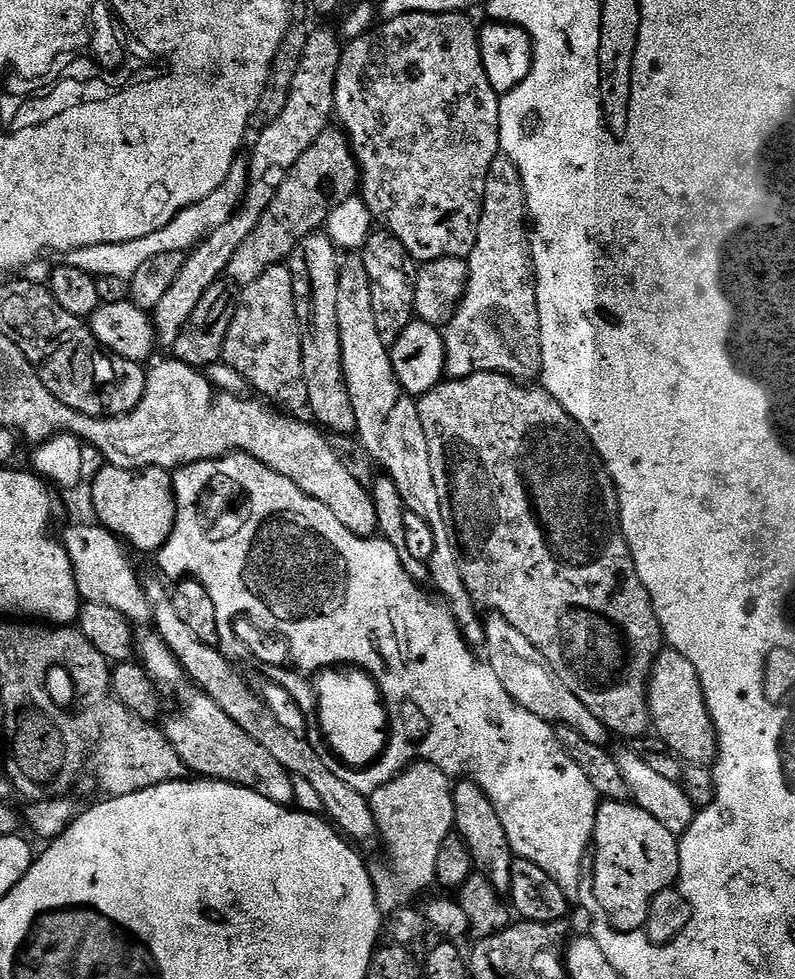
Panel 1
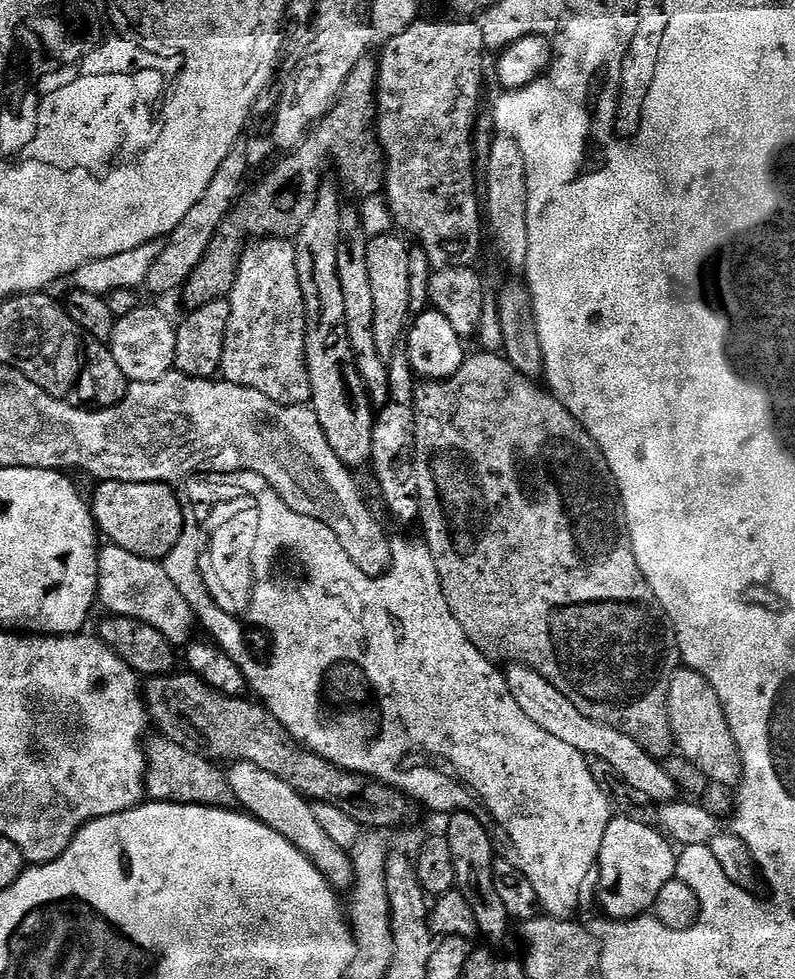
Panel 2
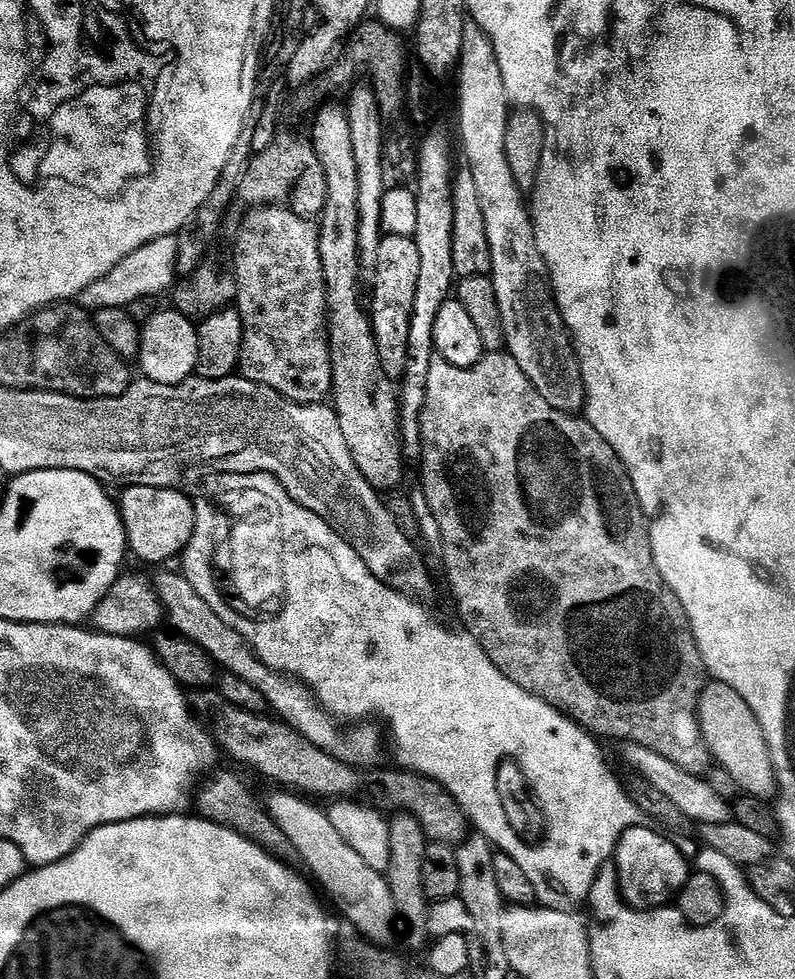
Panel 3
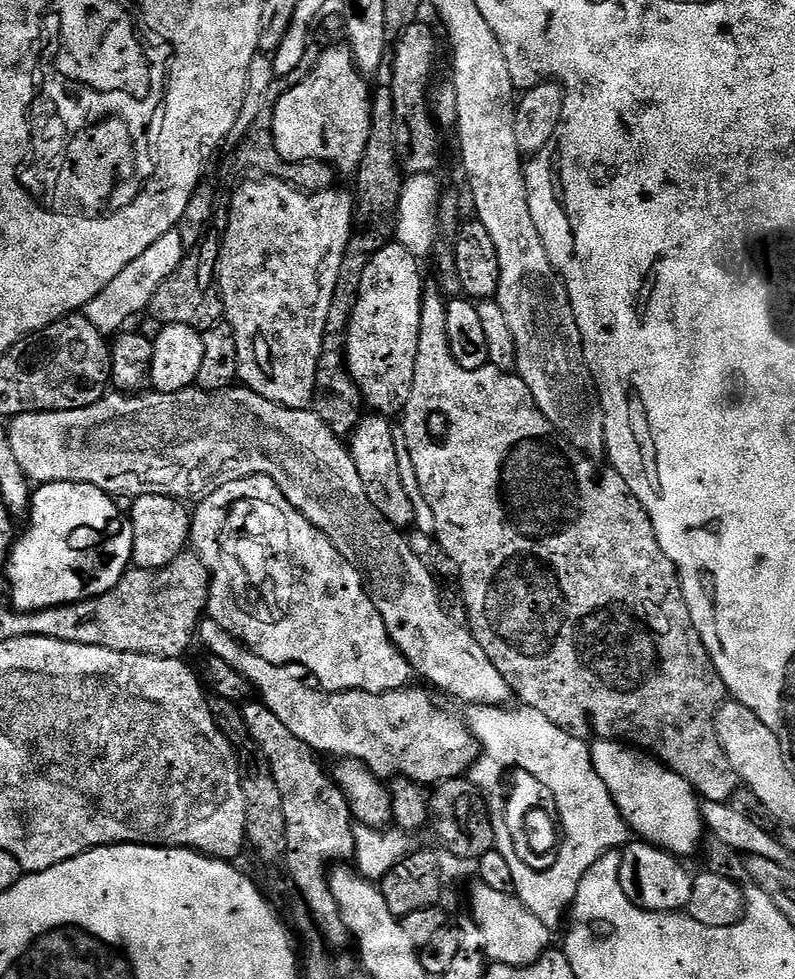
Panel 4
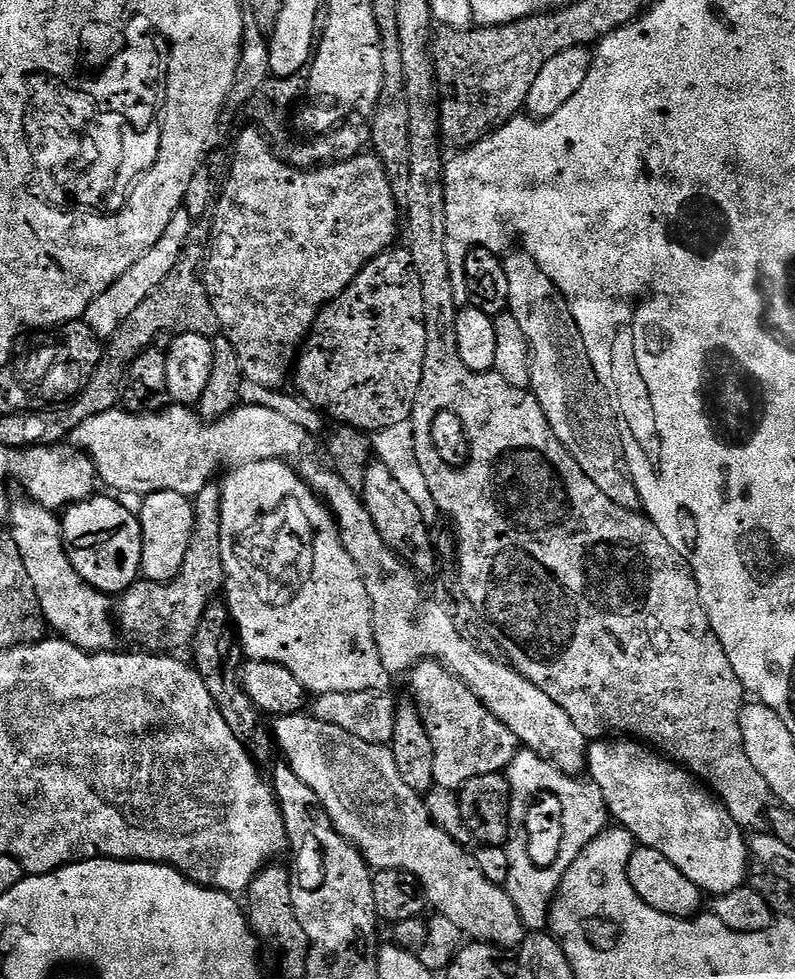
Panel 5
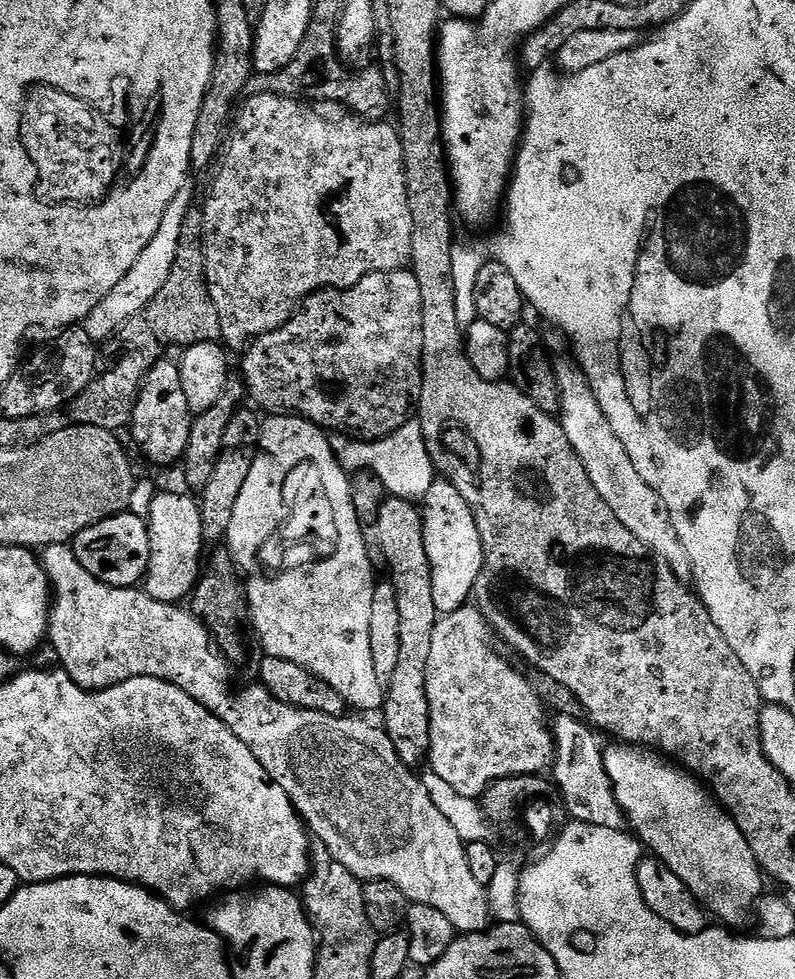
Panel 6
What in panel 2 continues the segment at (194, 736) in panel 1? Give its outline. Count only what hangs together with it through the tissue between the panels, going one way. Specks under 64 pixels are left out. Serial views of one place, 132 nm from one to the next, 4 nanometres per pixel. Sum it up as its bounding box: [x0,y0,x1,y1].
[227,760,356,889]

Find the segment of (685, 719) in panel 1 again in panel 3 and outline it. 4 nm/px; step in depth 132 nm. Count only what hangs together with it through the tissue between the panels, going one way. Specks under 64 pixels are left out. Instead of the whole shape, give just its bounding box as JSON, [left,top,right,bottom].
[698,682,777,802]

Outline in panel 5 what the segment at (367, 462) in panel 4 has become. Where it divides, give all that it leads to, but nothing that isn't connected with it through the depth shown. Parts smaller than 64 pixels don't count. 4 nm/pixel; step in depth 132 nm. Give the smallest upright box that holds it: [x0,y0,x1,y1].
[362,460,438,577]

